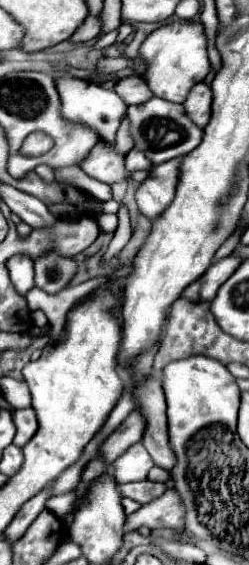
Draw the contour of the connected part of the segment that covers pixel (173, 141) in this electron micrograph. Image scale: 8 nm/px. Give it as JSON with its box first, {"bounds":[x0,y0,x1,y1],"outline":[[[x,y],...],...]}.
{"bounds":[127,98,203,164],"outline":[[[151,98],[143,104],[129,106],[127,108],[127,118],[131,122],[129,134],[133,138],[135,148],[139,148],[153,164],[161,164],[173,158],[179,158],[187,152],[191,152],[195,146],[199,146],[203,138],[203,130],[197,128],[185,114],[183,104],[173,104],[165,102],[163,98]]]}

